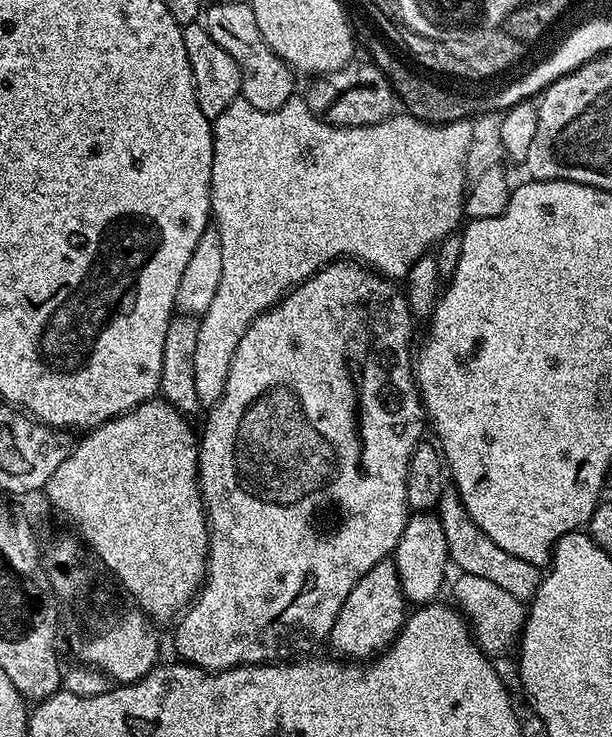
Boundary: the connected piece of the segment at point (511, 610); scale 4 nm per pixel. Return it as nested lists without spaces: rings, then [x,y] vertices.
[[[459,573],[457,577],[452,586],[453,601],[468,619],[473,637],[484,654],[489,659],[498,660],[511,647],[515,647],[523,633],[524,621],[527,619],[525,603],[480,576]]]

